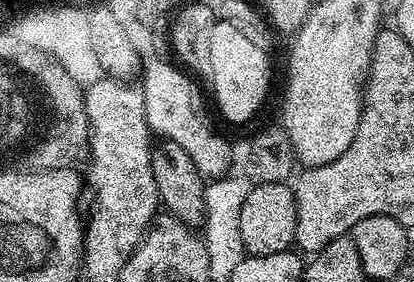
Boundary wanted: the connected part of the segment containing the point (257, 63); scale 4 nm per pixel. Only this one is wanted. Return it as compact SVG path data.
M218 20L211 30L211 42L207 53L207 69L213 79L213 96L217 99L217 108L225 120L233 124L245 124L261 108L265 95L269 92L269 60L265 52L249 37L250 33L242 25L231 21Z

